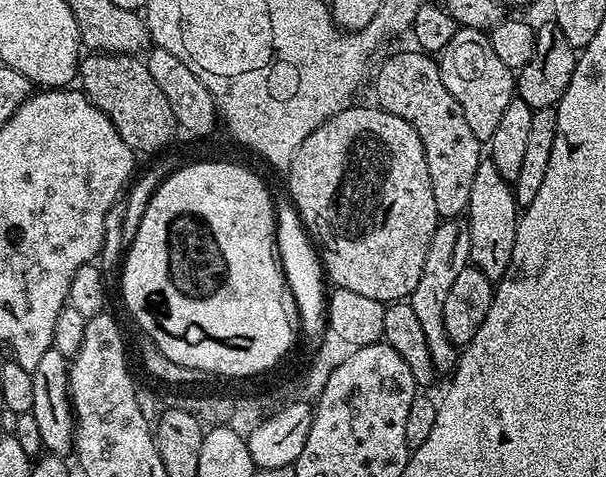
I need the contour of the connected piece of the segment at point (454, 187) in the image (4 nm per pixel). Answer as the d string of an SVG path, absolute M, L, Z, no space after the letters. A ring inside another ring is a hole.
M418 49L403 50L395 54L379 70L375 78L375 94L378 105L393 116L401 116L421 136L425 148L425 160L429 164L429 176L433 184L433 200L437 200L440 219L466 215L469 191L473 188L473 176L481 160L481 139L473 136L461 112L461 104L445 88L441 80L438 61L432 55Z

